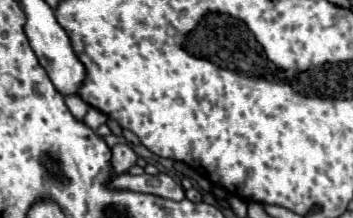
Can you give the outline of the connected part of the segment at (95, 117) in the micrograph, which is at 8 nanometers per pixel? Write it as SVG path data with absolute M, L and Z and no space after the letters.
M90 107L88 113L86 113L86 117L84 117L84 123L86 123L90 129L96 131L102 123L106 123L106 119L108 119L108 117L106 117L104 113L100 113L98 109L92 109L92 107Z

